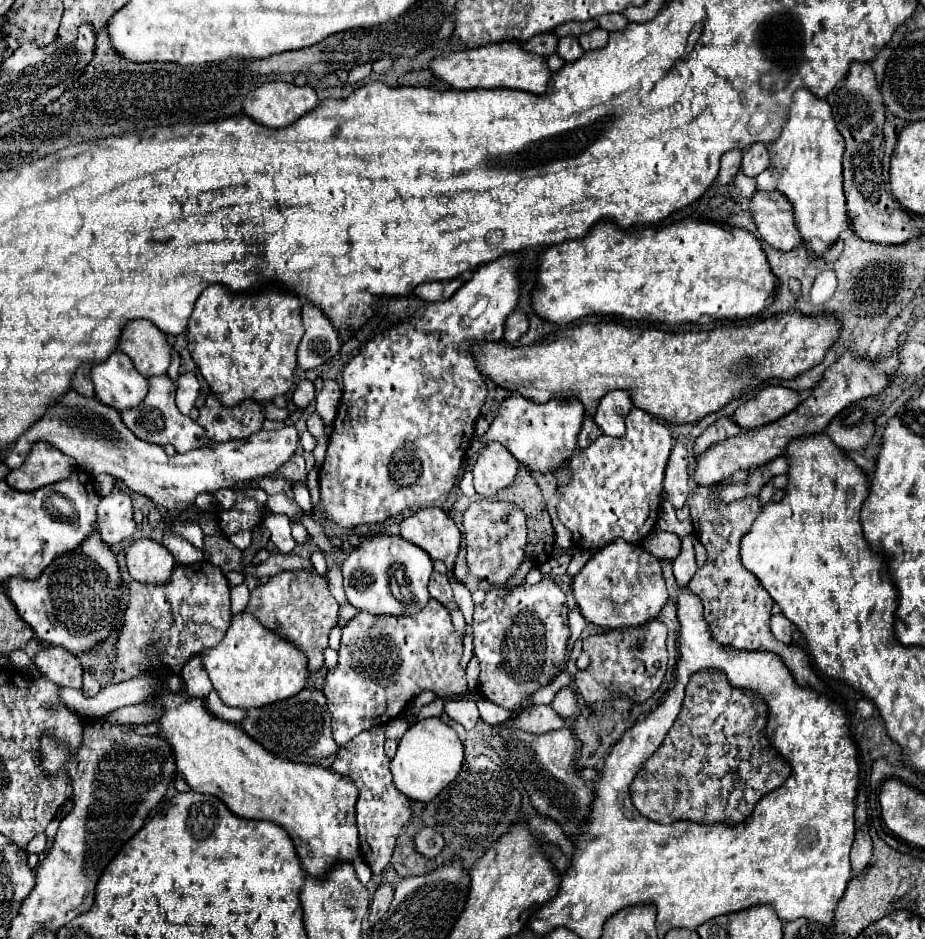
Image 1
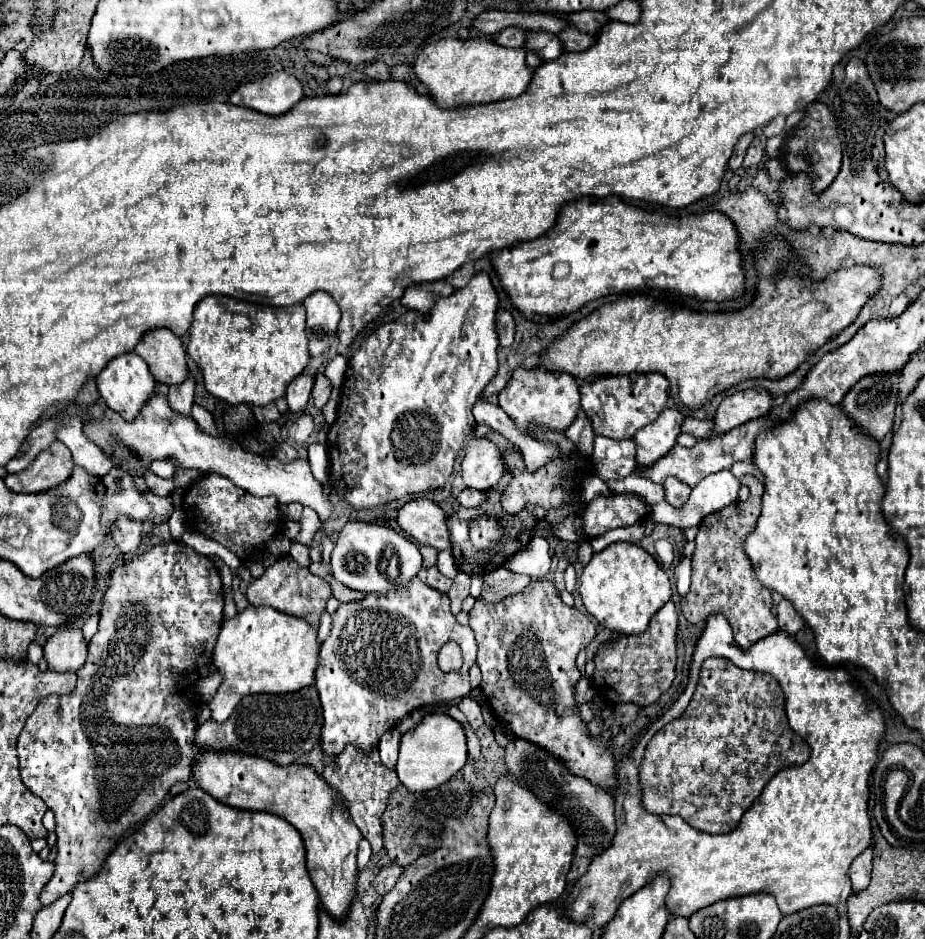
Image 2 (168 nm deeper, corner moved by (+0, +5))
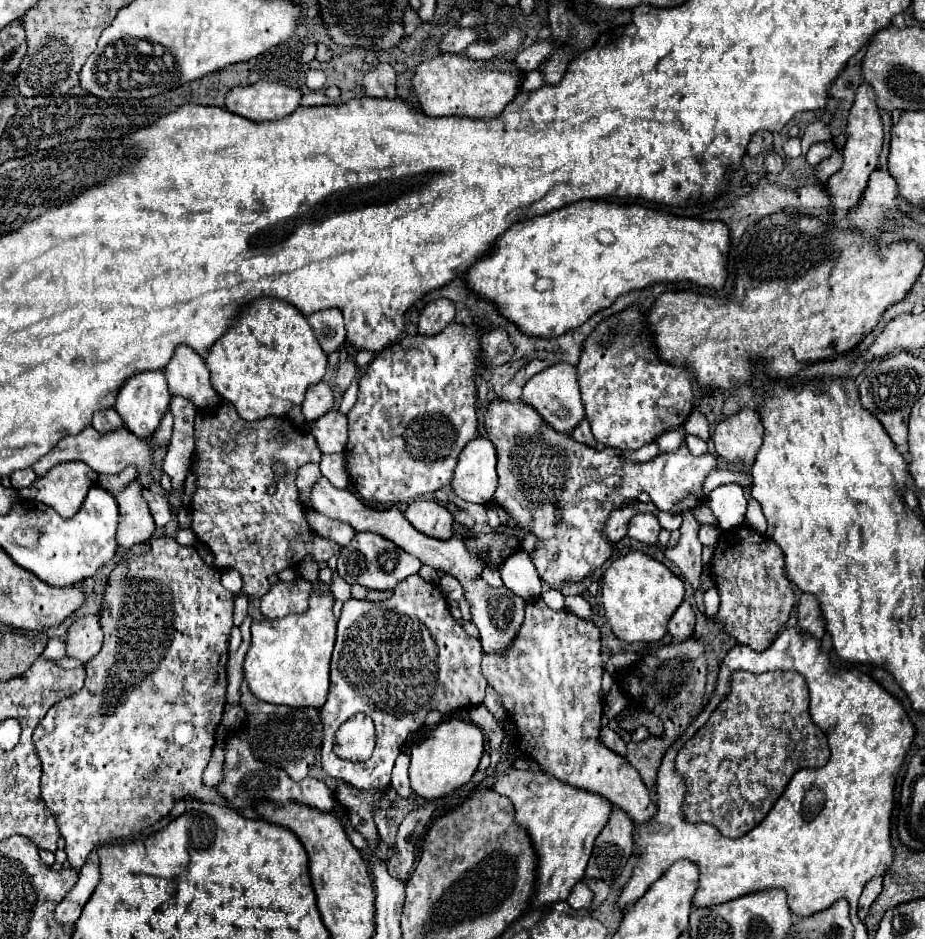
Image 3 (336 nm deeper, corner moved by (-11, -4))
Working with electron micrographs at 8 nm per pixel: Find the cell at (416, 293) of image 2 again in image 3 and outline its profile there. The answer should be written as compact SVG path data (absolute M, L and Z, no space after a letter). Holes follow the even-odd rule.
M438 298L428 302L420 314L418 314L418 330L420 334L438 334L444 330L444 326L448 326L454 320L456 308L448 298Z

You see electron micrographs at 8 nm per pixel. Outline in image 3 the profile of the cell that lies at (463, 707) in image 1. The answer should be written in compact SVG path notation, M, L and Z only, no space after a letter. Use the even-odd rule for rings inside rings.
M478 704L470 710L470 720L484 732L484 736L488 738L488 744L492 748L500 748L502 744L502 726L500 722L488 712L488 708L484 704Z

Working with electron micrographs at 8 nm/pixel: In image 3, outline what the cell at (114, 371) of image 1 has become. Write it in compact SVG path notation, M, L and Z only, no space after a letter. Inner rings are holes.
M154 370L154 372L138 372L134 376L130 376L118 390L116 396L116 406L114 410L122 416L126 428L130 432L134 432L136 436L152 436L164 416L164 412L168 410L170 404L170 392L166 386L166 378L162 370Z

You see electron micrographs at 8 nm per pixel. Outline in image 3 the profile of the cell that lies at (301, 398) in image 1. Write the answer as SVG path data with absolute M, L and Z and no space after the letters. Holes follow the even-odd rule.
M318 382L306 390L306 398L302 402L302 414L308 422L324 416L334 404L334 392L326 382Z

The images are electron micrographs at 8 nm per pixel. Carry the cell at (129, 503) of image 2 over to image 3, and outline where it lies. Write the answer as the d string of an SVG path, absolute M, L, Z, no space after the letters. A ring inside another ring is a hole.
M142 488L142 498L148 502L150 514L152 514L156 526L162 528L162 526L170 520L170 516L172 516L172 514L170 514L170 504L168 504L168 500L166 500L164 496L160 496L160 494L154 494L154 492L146 490L146 488Z

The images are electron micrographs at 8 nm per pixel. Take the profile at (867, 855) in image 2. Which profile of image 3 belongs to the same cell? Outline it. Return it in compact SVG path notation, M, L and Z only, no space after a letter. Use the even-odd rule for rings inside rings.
M876 876L876 878L872 878L870 882L866 882L866 886L864 886L864 890L862 890L862 896L860 896L860 908L858 908L860 920L866 918L872 902L878 898L880 892L882 892L882 876Z

